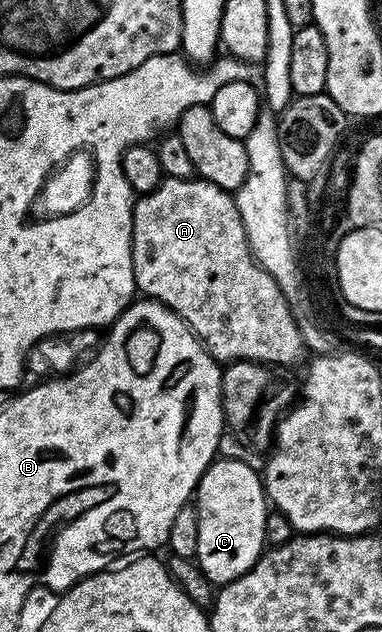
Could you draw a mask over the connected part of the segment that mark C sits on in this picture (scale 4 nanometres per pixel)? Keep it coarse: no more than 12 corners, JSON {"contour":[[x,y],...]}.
{"contour":[[215,459],[200,478],[197,561],[221,586],[264,551],[259,469]]}

